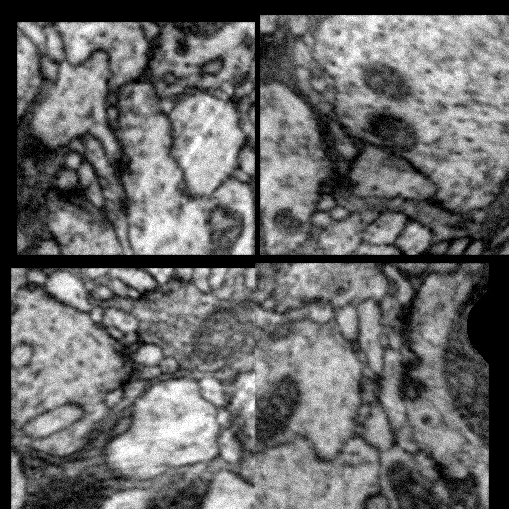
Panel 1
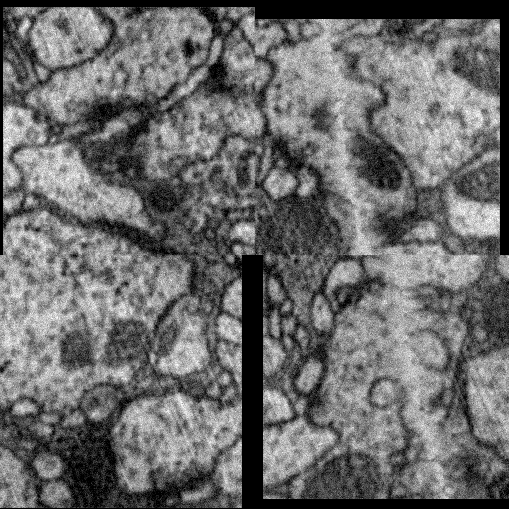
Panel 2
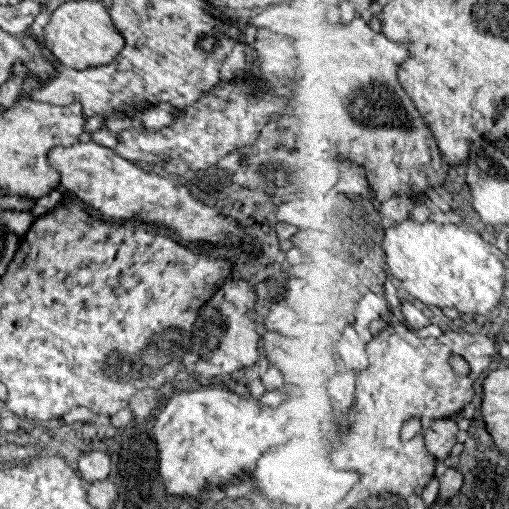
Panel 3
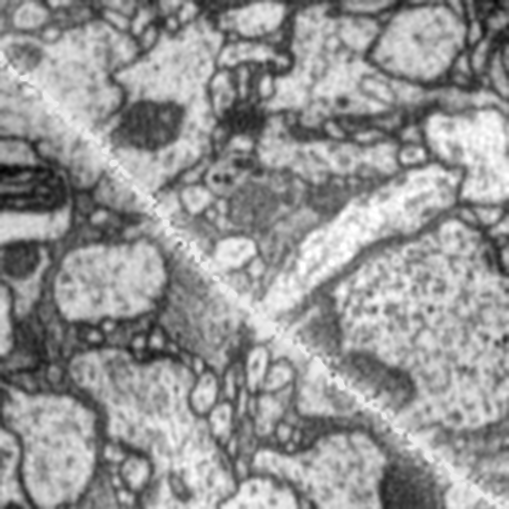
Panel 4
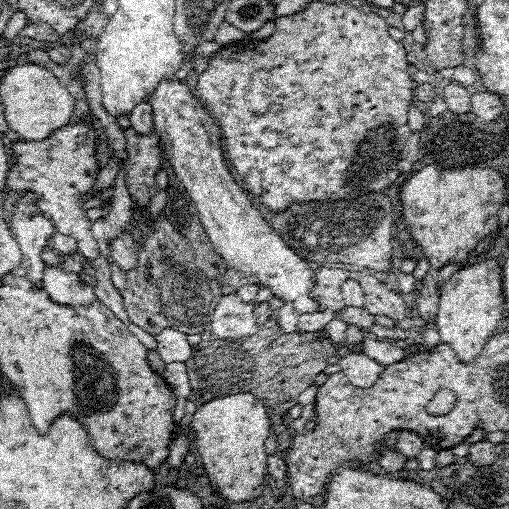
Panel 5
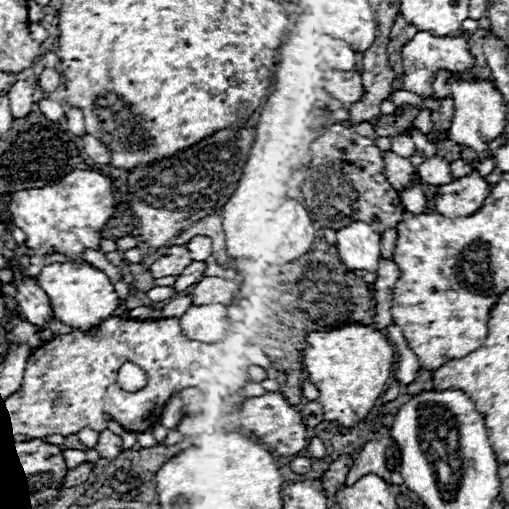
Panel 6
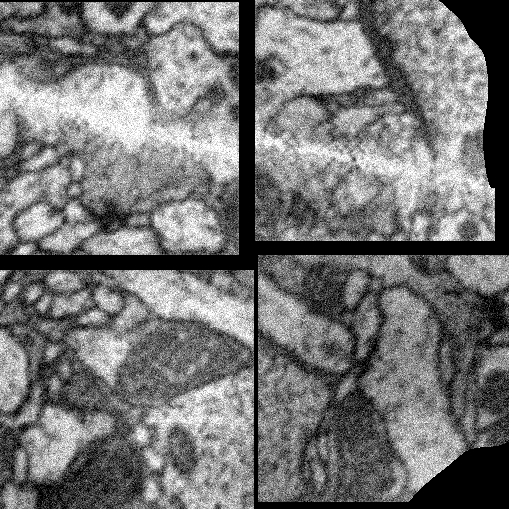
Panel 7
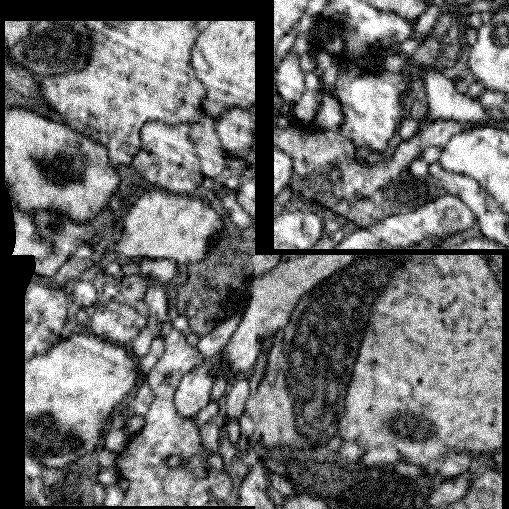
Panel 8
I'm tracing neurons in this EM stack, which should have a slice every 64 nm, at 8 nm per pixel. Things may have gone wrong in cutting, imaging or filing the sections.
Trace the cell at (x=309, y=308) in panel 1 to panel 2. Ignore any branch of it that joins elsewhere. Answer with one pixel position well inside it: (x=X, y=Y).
(x=266, y=161)

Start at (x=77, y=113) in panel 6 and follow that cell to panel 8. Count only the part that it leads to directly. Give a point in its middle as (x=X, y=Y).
(x=375, y=458)

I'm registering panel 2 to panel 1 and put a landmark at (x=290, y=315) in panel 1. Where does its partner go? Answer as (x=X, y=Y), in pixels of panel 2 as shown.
(x=271, y=131)

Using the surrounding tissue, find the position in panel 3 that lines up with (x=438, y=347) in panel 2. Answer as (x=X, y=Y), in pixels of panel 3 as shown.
(x=467, y=365)

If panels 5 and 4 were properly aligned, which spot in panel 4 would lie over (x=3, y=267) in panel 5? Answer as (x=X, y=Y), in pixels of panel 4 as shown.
(x=241, y=26)

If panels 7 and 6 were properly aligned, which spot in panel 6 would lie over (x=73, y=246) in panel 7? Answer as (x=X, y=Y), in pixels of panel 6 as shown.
(x=208, y=281)

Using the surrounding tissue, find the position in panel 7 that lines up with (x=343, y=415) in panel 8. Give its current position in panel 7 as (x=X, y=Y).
(x=158, y=406)

